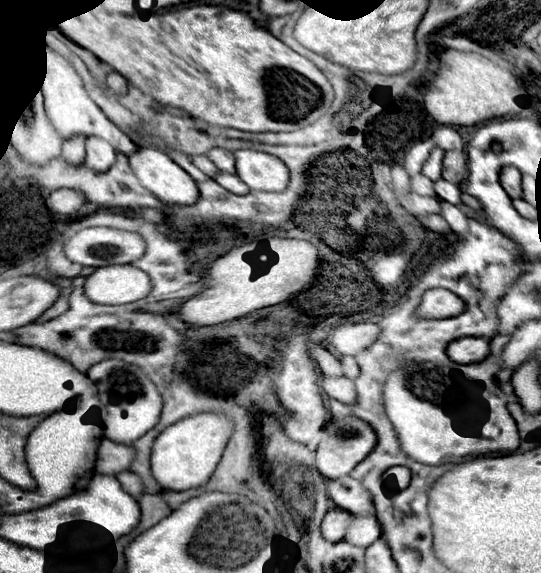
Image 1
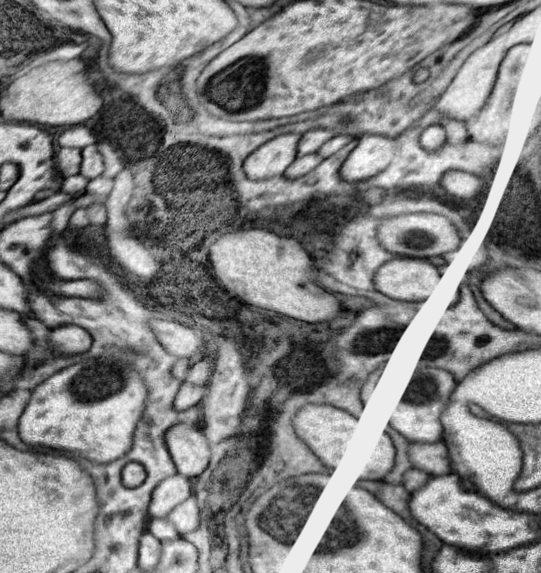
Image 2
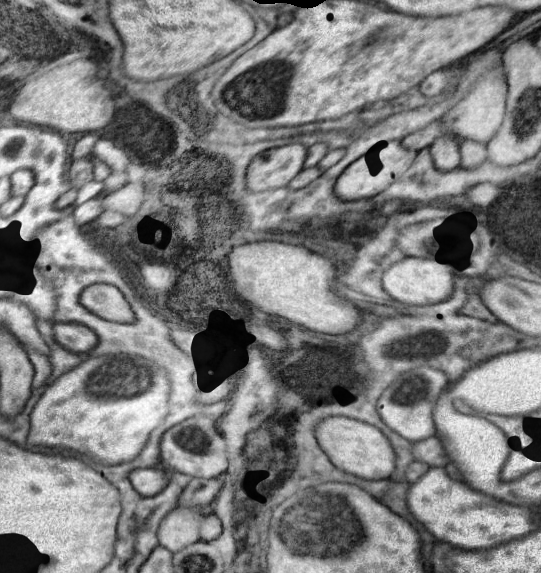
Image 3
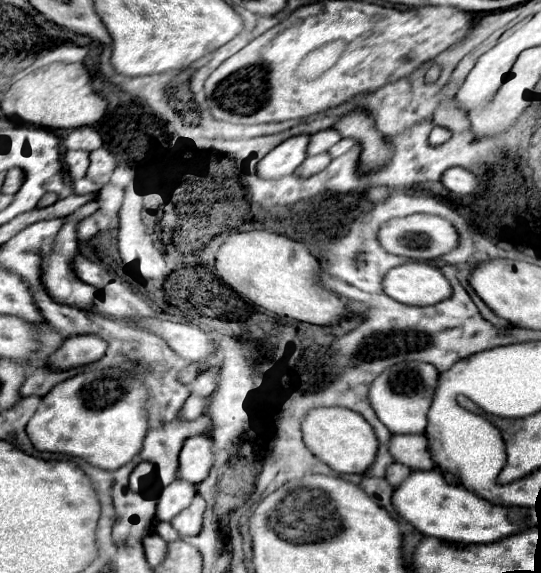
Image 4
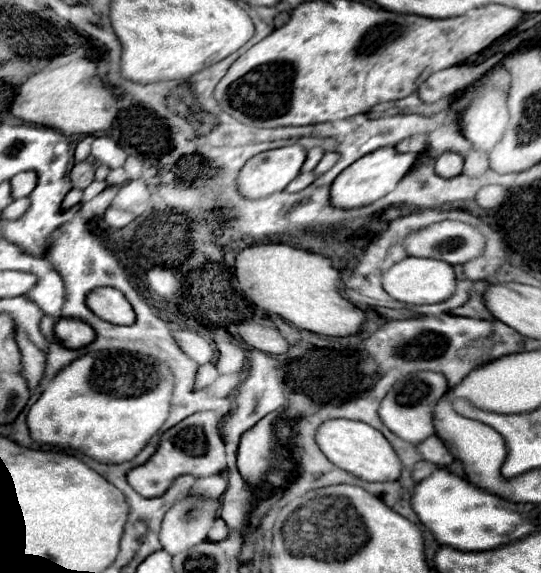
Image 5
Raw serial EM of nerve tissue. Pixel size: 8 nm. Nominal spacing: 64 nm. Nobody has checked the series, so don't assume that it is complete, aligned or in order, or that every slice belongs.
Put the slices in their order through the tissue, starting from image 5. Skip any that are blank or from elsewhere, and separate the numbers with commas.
5, 3, 1, 2, 4

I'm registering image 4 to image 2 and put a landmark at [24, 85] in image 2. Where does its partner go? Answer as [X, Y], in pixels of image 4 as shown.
[30, 88]

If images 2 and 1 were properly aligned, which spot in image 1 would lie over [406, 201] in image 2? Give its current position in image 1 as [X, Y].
[125, 215]

